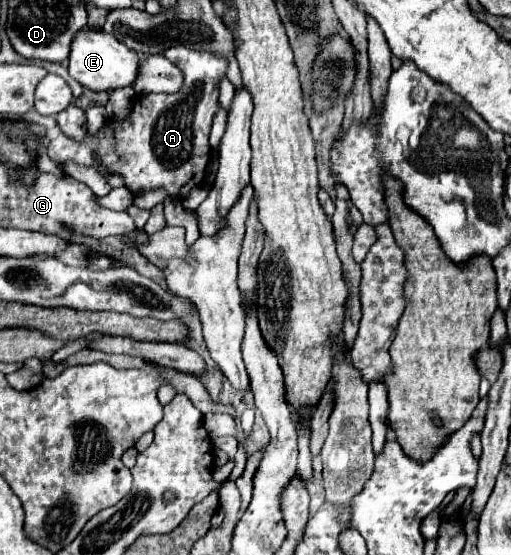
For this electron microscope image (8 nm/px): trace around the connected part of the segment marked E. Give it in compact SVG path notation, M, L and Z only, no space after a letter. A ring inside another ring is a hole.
M81 30L71 44L67 68L69 74L85 88L93 92L111 92L117 88L131 86L137 80L139 56L111 34L105 34L103 30Z

